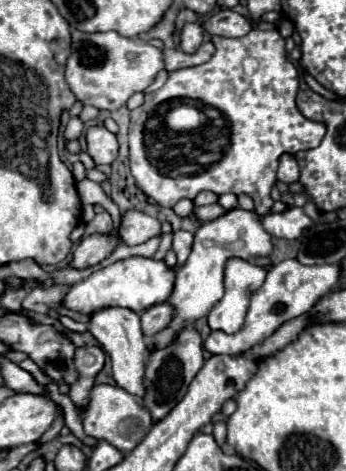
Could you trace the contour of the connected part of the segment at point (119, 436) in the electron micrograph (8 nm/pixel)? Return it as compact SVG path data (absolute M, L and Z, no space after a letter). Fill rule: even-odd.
M95 385L91 391L91 403L85 411L81 411L83 417L83 427L85 433L95 437L97 441L107 441L111 445L115 445L119 451L129 453L137 447L137 443L149 433L149 429L153 427L153 419L151 413L127 391L123 391L121 387L115 385Z

